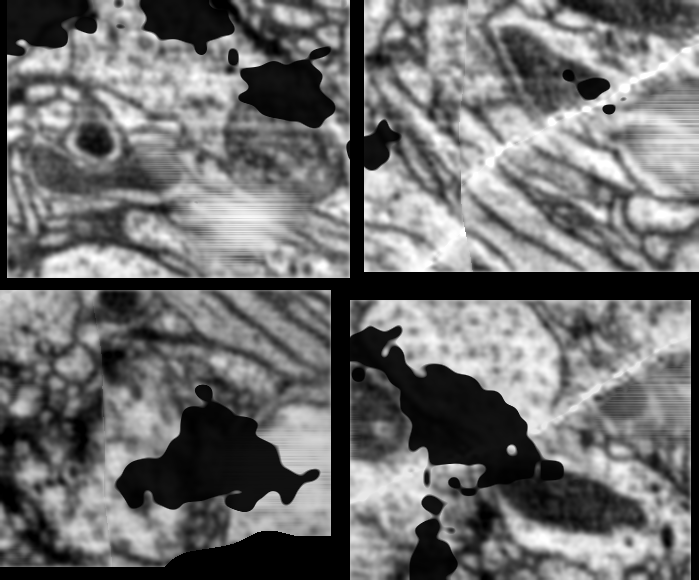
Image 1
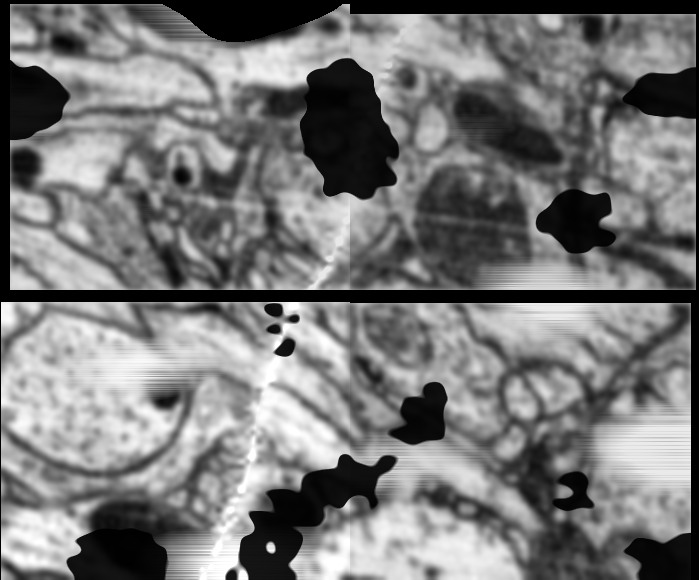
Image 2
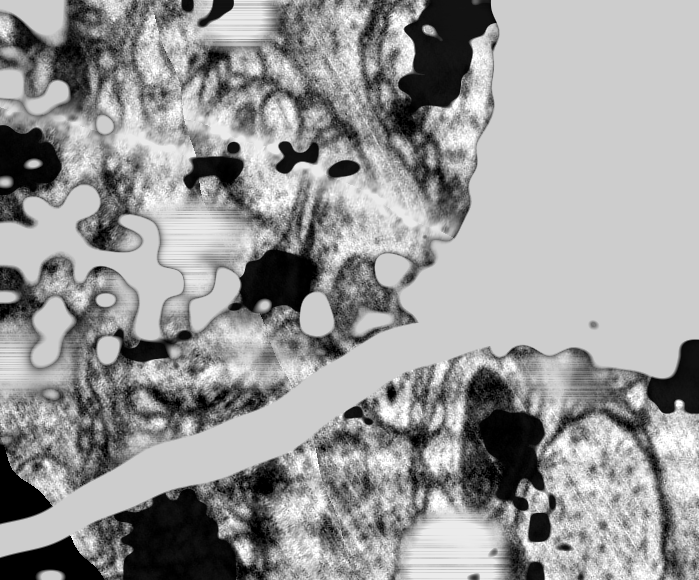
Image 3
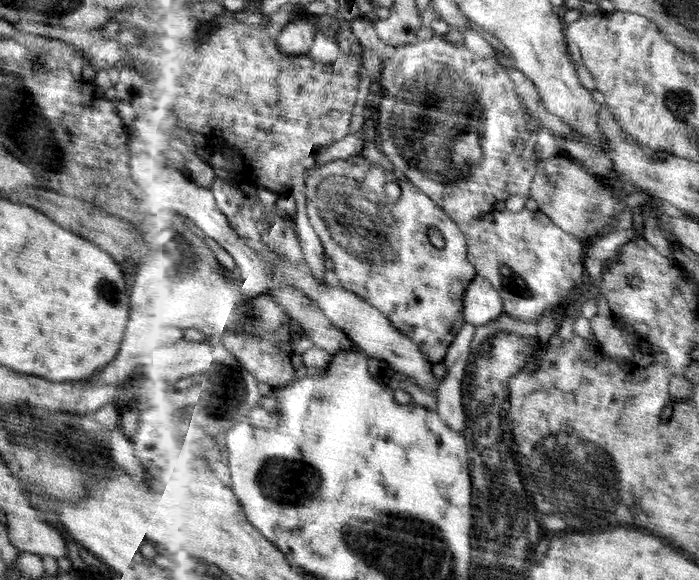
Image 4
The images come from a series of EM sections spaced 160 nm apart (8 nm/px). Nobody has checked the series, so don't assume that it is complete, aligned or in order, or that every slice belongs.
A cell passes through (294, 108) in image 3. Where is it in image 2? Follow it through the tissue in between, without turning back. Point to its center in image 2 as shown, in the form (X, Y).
(522, 405)

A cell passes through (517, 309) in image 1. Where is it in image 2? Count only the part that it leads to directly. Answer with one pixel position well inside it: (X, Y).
(92, 397)

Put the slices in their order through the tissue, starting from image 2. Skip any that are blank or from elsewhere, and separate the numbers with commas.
2, 4, 3, 1

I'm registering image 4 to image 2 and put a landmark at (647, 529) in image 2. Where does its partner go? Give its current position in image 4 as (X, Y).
(587, 440)

